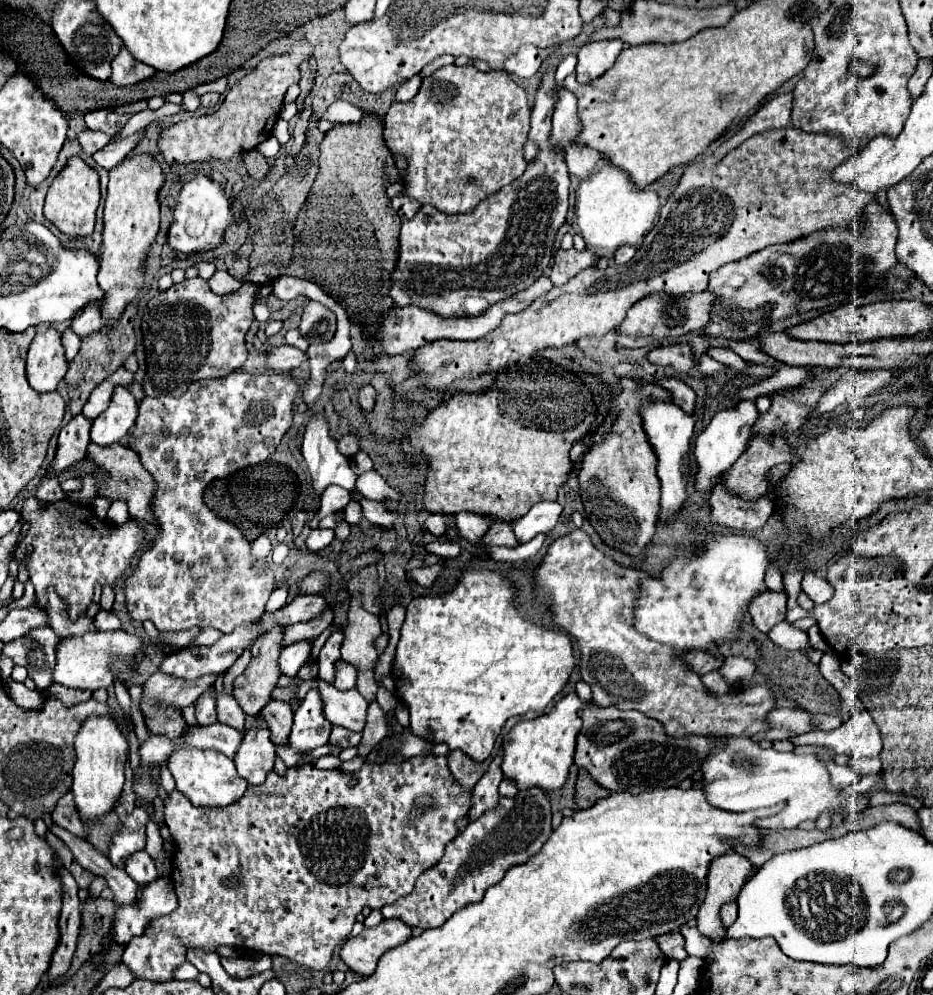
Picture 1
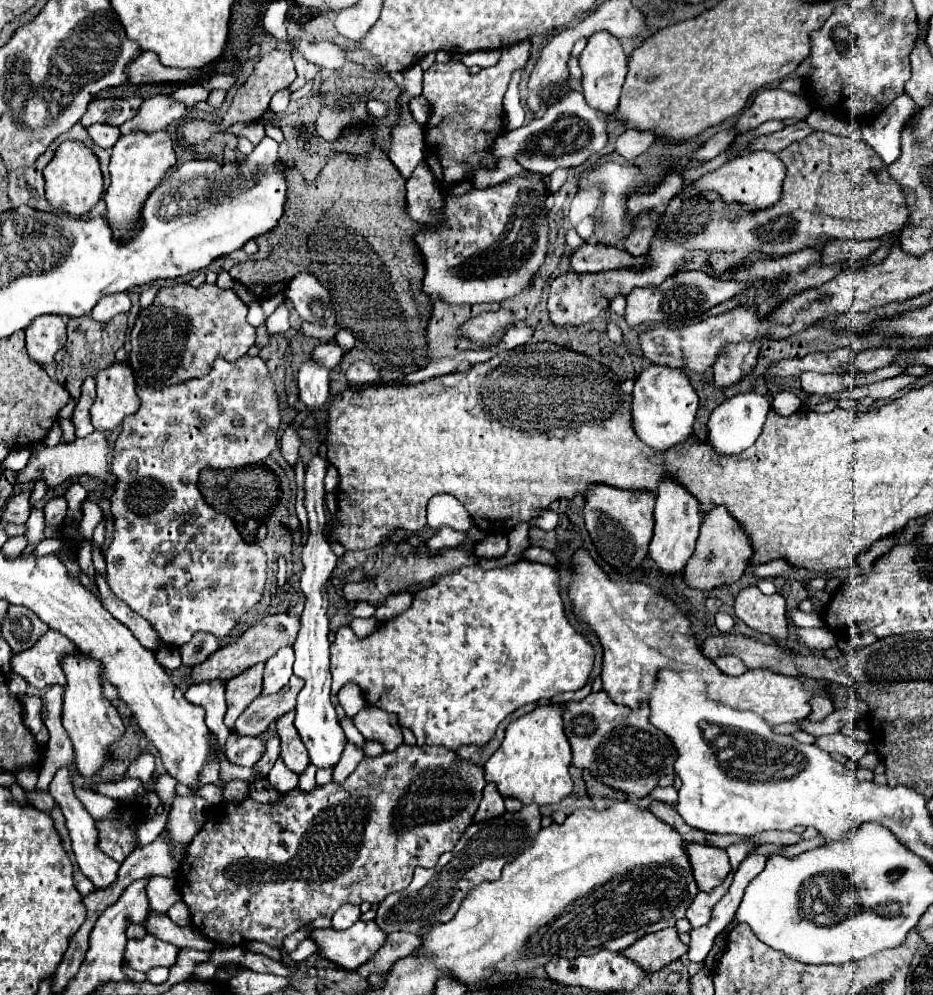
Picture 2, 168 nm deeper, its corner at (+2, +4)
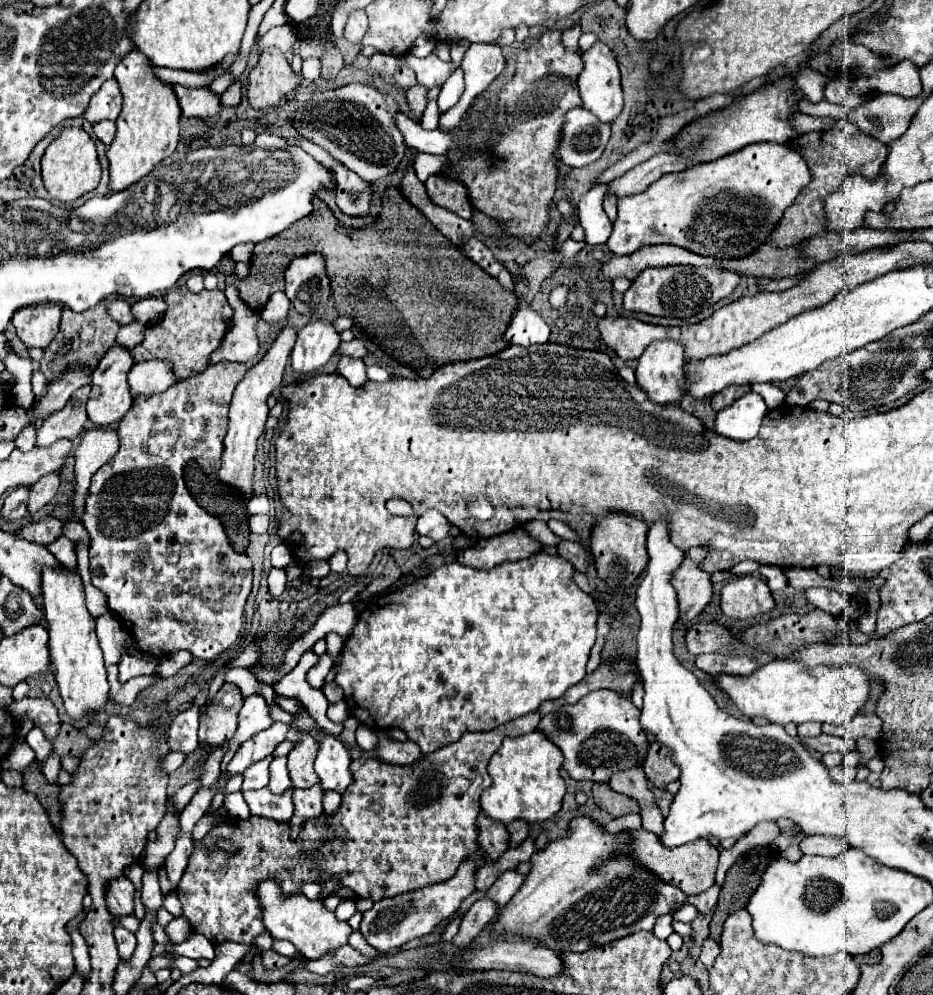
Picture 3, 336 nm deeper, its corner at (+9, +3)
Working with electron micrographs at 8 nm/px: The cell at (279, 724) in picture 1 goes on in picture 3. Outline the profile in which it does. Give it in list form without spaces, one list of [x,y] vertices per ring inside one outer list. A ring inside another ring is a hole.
[[[306,732],[298,734],[298,744],[288,754],[288,772],[294,788],[310,788],[318,782],[318,774],[314,770],[314,758],[318,752],[318,744]]]

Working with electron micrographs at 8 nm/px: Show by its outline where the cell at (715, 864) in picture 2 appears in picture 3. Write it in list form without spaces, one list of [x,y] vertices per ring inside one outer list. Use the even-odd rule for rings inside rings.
[[[644,828],[624,830],[624,832],[630,834],[630,842],[626,846],[622,846],[622,852],[632,854],[634,862],[638,862],[640,866],[646,866],[654,874],[658,874],[658,878],[662,878],[662,882],[672,882],[684,894],[700,894],[714,884],[714,872],[718,866],[718,854],[720,852],[708,840],[690,842],[686,846],[678,846],[678,848],[670,850],[670,848],[660,844],[656,834],[646,832]]]

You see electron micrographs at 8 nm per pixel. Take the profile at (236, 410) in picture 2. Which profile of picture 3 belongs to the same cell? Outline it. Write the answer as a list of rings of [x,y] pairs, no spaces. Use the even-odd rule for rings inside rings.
[[[220,362],[216,366],[210,366],[206,372],[200,372],[198,376],[192,376],[188,380],[182,380],[178,382],[176,386],[168,388],[166,392],[162,394],[156,394],[152,398],[136,398],[132,408],[128,410],[126,418],[122,418],[120,426],[118,426],[118,436],[120,436],[120,450],[118,454],[114,456],[112,462],[108,462],[106,466],[102,466],[96,474],[94,474],[94,480],[92,480],[92,486],[90,486],[90,494],[86,498],[86,512],[84,512],[84,526],[90,534],[90,572],[92,572],[92,584],[104,592],[106,600],[108,600],[108,608],[112,612],[116,612],[126,628],[130,630],[132,638],[134,638],[134,646],[138,646],[140,652],[148,654],[148,656],[154,656],[154,658],[162,658],[166,654],[172,654],[172,652],[178,652],[178,650],[188,650],[194,658],[200,658],[200,660],[214,660],[218,654],[226,652],[236,640],[238,640],[238,634],[242,632],[244,628],[244,606],[246,606],[246,600],[248,600],[248,594],[252,590],[252,562],[246,554],[238,554],[234,552],[234,548],[230,546],[228,538],[226,538],[226,532],[220,524],[218,518],[212,516],[212,524],[208,524],[208,512],[200,506],[200,504],[194,504],[194,502],[178,502],[174,498],[174,492],[178,496],[178,484],[182,482],[184,484],[184,466],[188,462],[196,462],[204,472],[216,472],[220,468],[220,458],[222,458],[222,440],[224,440],[224,434],[226,434],[228,425],[228,406],[234,393],[234,388],[238,386],[238,383],[244,374],[246,374],[246,364],[238,364],[238,362]]]

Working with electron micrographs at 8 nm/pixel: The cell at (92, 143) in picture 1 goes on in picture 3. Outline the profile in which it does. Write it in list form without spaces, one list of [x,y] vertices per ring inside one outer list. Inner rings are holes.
[[[102,120],[102,122],[94,124],[94,132],[106,146],[110,146],[114,140],[114,134],[116,134],[116,124],[110,120]]]

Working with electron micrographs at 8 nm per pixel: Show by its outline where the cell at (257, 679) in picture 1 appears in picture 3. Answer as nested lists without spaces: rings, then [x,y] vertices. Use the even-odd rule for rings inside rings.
[[[226,682],[214,696],[212,704],[208,704],[204,716],[200,718],[200,742],[208,742],[214,748],[228,742],[236,730],[242,702],[244,698],[240,694],[240,688]]]

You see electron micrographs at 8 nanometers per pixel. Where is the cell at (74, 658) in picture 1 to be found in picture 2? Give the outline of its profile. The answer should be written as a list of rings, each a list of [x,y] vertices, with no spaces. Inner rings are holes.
[[[49,629],[33,649],[27,649],[19,655],[13,655],[11,667],[19,673],[27,683],[37,689],[47,689],[55,683],[65,685],[67,677],[61,669],[61,661],[65,657],[79,655],[79,649],[65,635]]]

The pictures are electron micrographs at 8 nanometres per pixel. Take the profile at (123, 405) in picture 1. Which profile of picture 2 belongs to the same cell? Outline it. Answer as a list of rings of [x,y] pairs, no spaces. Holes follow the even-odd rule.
[[[115,363],[109,369],[103,369],[97,375],[97,399],[91,407],[93,427],[97,431],[113,431],[127,415],[137,413],[139,409],[139,397],[135,393],[135,377],[127,363]]]

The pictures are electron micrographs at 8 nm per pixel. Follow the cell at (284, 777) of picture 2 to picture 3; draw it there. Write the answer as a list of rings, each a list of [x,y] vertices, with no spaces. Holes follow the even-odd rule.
[[[274,758],[272,764],[270,764],[270,784],[268,788],[274,792],[274,794],[284,794],[286,790],[292,788],[292,780],[288,776],[288,770],[286,770],[286,758]]]

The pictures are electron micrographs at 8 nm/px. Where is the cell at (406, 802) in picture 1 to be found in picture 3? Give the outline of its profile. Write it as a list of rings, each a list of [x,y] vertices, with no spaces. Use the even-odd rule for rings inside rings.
[[[530,712],[520,716],[508,724],[502,724],[488,732],[464,734],[462,742],[454,742],[436,750],[434,754],[426,754],[426,758],[414,766],[396,766],[376,758],[358,758],[352,762],[350,770],[354,774],[354,784],[342,796],[342,806],[334,816],[322,816],[314,822],[308,822],[298,840],[290,840],[290,826],[278,824],[270,818],[250,816],[250,820],[232,820],[218,824],[210,832],[210,840],[218,840],[220,836],[226,840],[236,840],[238,852],[224,854],[222,850],[214,850],[208,854],[206,846],[194,846],[190,854],[188,866],[176,886],[178,900],[182,902],[184,916],[190,922],[192,932],[206,936],[214,944],[222,942],[242,942],[252,944],[252,940],[264,932],[262,924],[262,908],[258,898],[254,896],[254,886],[262,882],[262,878],[274,878],[280,882],[284,894],[300,892],[300,882],[324,882],[326,878],[340,876],[342,884],[350,888],[358,898],[370,898],[374,902],[382,898],[394,898],[398,894],[406,894],[410,890],[420,890],[422,886],[430,886],[434,882],[446,882],[458,870],[458,866],[468,860],[472,854],[476,856],[478,868],[484,866],[480,846],[478,846],[478,824],[476,818],[480,814],[480,794],[490,786],[490,778],[486,766],[492,754],[500,748],[504,738],[522,736],[526,732],[534,732],[540,722],[540,712]]]

